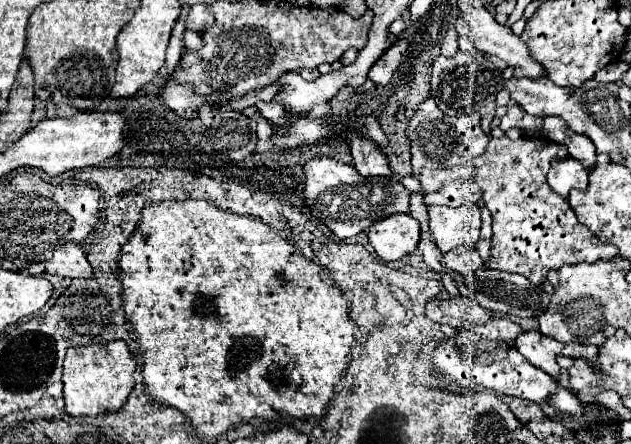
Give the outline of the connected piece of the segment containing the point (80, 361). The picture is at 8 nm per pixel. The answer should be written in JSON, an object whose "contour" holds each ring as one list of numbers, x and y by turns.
{"contour":[[126,341,70,347,66,351,64,375,62,375,66,413,98,415,98,413,118,411,126,403,130,391,134,389,134,369,136,369,136,361]]}

